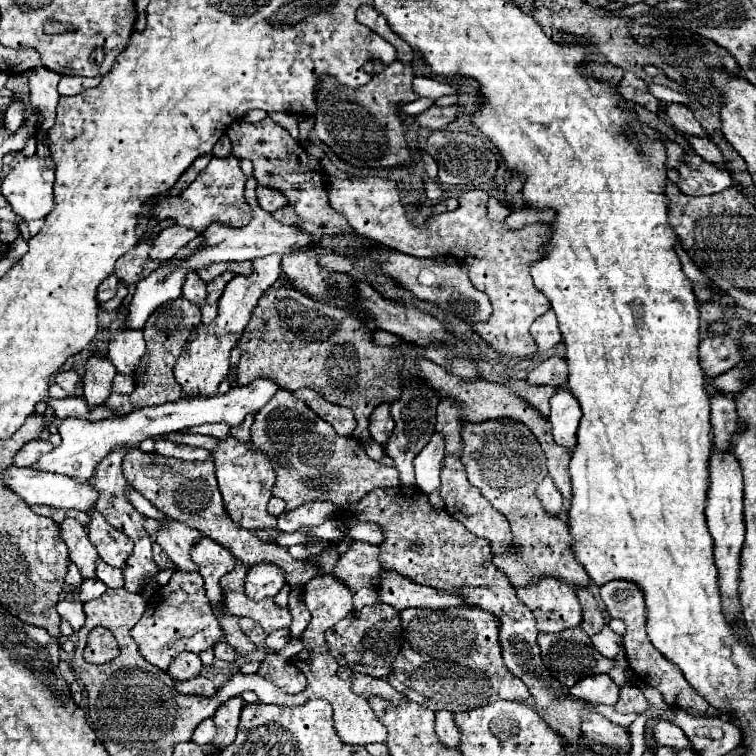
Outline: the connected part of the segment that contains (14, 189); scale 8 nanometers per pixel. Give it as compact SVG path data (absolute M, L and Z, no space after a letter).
M35 156L21 160L1 182L1 194L13 212L25 222L47 216L53 210L53 168Z

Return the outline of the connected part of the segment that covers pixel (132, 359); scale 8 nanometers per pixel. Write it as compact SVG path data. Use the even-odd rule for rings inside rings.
M123 304L119 308L117 320L113 320L111 324L111 340L109 340L107 358L113 362L119 374L133 376L139 360L145 354L145 340L143 340L141 330L125 328L125 312L127 312L127 306Z

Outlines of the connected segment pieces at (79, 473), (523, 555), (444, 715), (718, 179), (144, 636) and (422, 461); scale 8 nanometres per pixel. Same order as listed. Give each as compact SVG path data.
M253 380L251 384L243 388L231 388L227 394L217 394L213 398L179 398L175 402L159 404L159 406L149 406L141 410L133 410L127 416L115 416L99 422L91 420L81 420L81 418L65 418L59 426L63 442L53 448L49 454L45 454L33 468L45 470L45 472L59 472L73 476L81 482L87 482L89 476L93 474L95 466L109 454L113 448L123 448L123 446L139 446L141 440L145 438L163 438L171 432L185 430L191 426L201 426L207 422L215 422L215 418L225 418L225 424L241 426L245 416L249 412L257 412L265 406L265 402L271 400L271 396L277 392L277 384L271 380Z
M499 418L487 420L483 424L463 424L461 430L465 448L461 452L463 464L467 466L467 476L473 486L497 508L511 524L513 548L503 554L493 554L493 566L505 572L505 578L515 590L537 584L547 576L565 580L573 588L587 588L589 576L581 564L571 556L571 536L569 528L561 518L551 518L543 510L535 496L535 488L547 476L545 454L533 432L515 420Z
M439 710L435 714L435 734L445 748L459 748L461 744L461 730L457 728L453 714L447 710Z
M685 152L685 154L687 160L677 166L677 170L681 172L679 188L683 194L689 196L715 194L731 184L731 176L721 166L705 162L695 152Z
M175 570L169 584L161 586L149 600L143 618L131 628L131 636L139 646L145 660L161 670L167 670L173 658L181 652L205 652L213 650L217 642L223 642L225 634L219 626L217 616L205 596L205 586L199 572Z
M435 432L431 440L413 461L416 486L429 498L435 510L443 510L445 503L439 496L441 460L445 456L445 440Z

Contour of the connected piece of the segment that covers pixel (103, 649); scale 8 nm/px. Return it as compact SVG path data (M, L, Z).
M101 626L93 628L89 638L87 638L83 658L87 662L93 662L93 664L103 664L107 660L113 660L117 654L119 654L119 648L117 648L113 634Z

